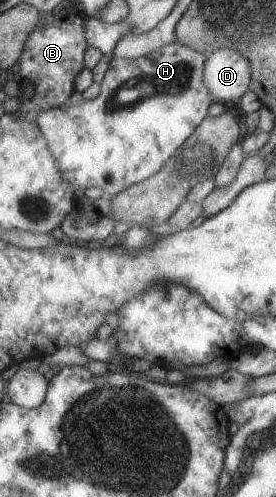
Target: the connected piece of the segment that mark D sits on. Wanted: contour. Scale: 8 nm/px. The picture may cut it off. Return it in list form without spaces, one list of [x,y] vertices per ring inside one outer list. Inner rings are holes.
[[[218,49],[207,55],[203,64],[204,86],[213,102],[226,103],[249,90],[250,67],[236,49]]]

